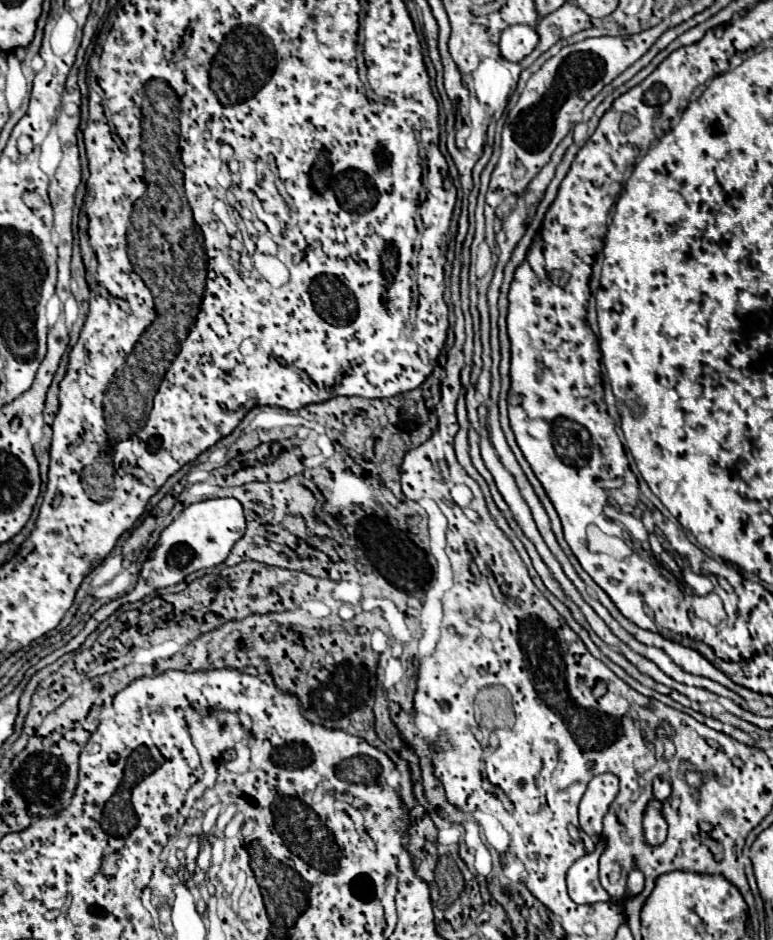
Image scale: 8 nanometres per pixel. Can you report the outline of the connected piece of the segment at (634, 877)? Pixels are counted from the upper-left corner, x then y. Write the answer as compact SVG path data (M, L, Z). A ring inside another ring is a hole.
M633 870L631 876L627 878L627 898L631 896L637 896L639 892L643 892L643 886L645 886L645 878L641 872Z

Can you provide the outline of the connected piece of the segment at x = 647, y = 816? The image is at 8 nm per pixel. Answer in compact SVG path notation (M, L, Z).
M653 798L653 800L649 800L647 810L645 810L645 814L643 814L645 840L647 840L649 844L653 844L653 846L663 844L665 838L667 838L667 820L665 820L661 808L663 808L663 804L661 804L657 798Z

